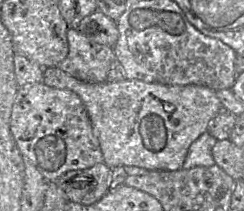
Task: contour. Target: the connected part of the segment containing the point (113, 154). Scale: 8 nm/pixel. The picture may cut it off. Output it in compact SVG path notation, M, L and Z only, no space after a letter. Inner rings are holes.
M58 66L43 68L44 83L54 88L74 91L82 100L94 135L99 140L103 162L110 168L139 166L151 170L179 170L191 144L208 130L212 120L223 108L216 91L199 85L167 85L124 78L118 82L86 82L68 75Z

